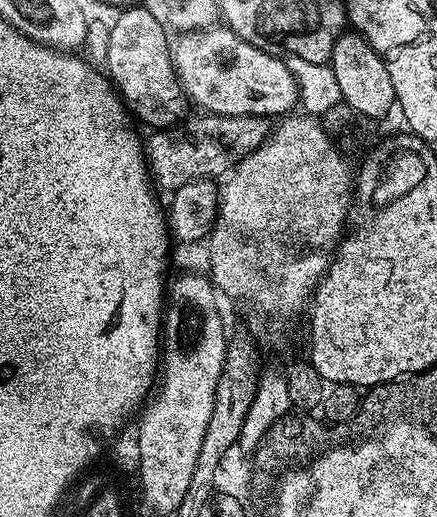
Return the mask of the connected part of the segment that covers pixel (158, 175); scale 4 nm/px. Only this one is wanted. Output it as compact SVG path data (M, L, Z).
M198 115L198 117L193 121L193 119L187 120L185 123L179 124L177 127L171 127L168 129L160 129L154 132L151 132L144 141L144 148L146 150L146 163L150 167L151 178L159 190L167 189L167 191L173 191L179 189L184 183L189 181L201 181L203 179L218 179L223 175L229 174L230 170L242 160L243 157L247 157L252 151L256 151L266 142L266 138L270 135L270 130L272 128L271 122L264 117L216 117L213 115Z

